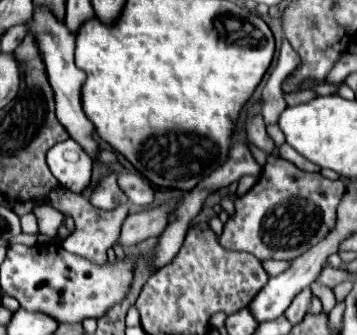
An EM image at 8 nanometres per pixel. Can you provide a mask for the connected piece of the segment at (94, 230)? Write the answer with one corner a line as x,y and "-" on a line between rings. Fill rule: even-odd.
58,187
56,191
52,191
52,195
48,195
48,203
54,205
58,211
74,217
74,221
76,221
74,233
62,241
62,248
74,253
74,255
78,255
78,257
88,259
90,263
104,265
107,261
107,250
116,243
120,227
122,227
122,221
126,219
130,207
124,203
124,205
118,205
116,209
112,209
112,211
96,211
90,205
88,199
84,199
82,195
72,193
72,191
64,189
64,187

